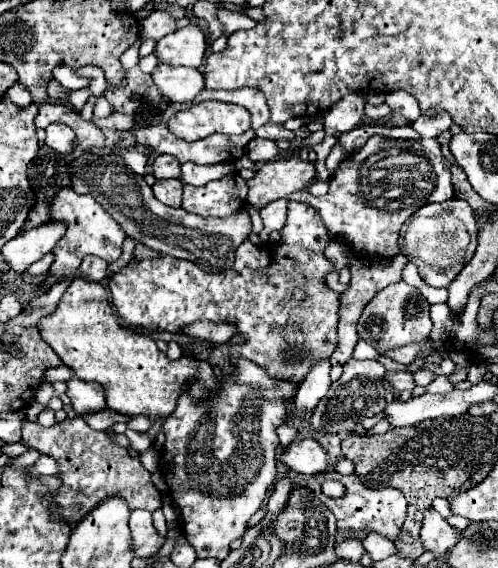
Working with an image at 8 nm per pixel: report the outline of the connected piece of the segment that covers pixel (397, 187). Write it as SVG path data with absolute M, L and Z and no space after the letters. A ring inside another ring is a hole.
M372 135L362 149L350 153L340 163L340 167L330 179L330 191L324 197L314 197L306 189L302 189L260 209L260 217L264 221L260 241L266 241L272 231L280 231L284 227L286 201L298 199L322 213L322 221L328 229L328 235L332 239L344 239L356 251L356 255L366 259L392 259L400 253L398 235L404 221L426 203L442 203L454 197L454 189L450 183L450 167L450 161L442 155L440 143L432 139L420 139L410 149L384 149L384 137Z

